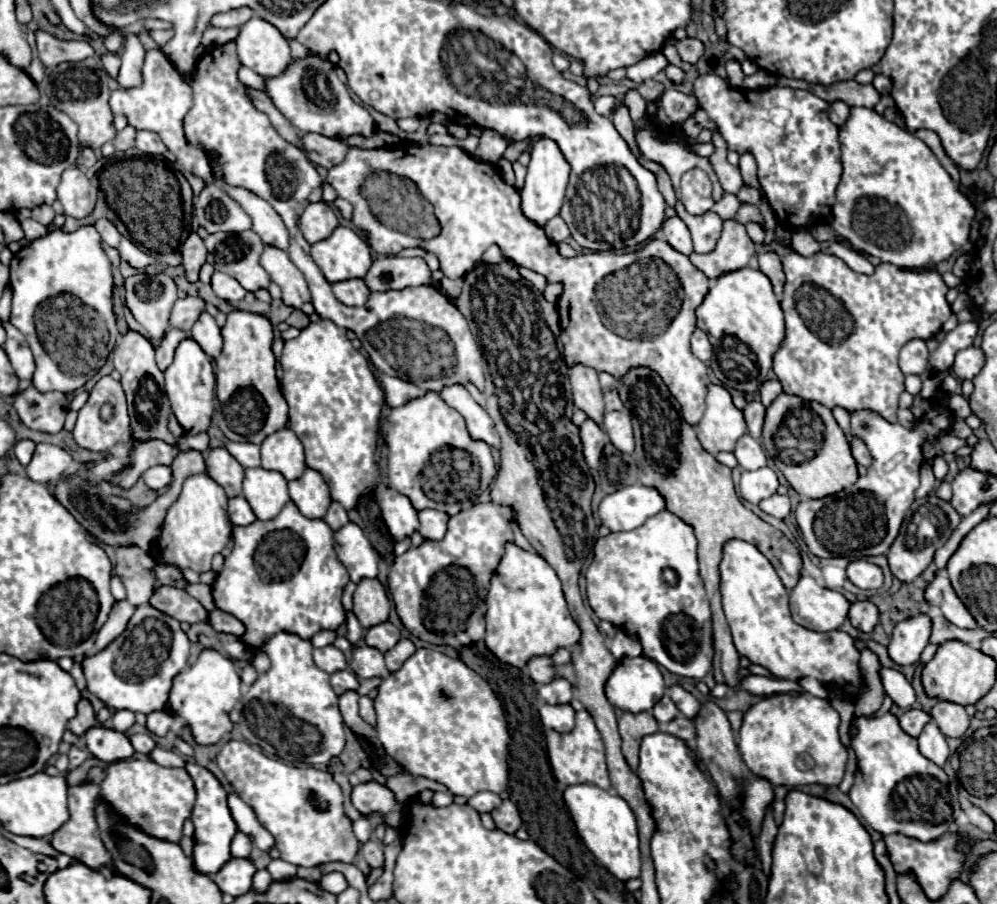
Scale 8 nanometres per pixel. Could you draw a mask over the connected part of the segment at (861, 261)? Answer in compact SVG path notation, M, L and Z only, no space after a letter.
M823 243L823 253L837 255L839 259L843 259L843 261L845 261L853 271L857 271L857 273L865 273L865 275L869 275L869 273L875 271L875 265L873 265L873 263L869 263L865 257L857 255L855 251L847 249L847 247L839 245L839 243Z

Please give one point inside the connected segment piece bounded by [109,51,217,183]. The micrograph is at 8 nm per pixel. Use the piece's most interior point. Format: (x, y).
(160, 104)

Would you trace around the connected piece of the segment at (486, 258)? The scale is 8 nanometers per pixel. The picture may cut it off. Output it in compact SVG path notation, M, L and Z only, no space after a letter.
M491 245L483 255L481 255L481 259L477 261L477 263L487 263L487 265L499 265L503 261L503 255L501 255L501 251L499 251L499 247L497 245Z

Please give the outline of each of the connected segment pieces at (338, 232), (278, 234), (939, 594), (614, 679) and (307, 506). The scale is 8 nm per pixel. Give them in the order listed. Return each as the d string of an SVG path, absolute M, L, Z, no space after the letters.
M339 225L329 239L311 245L311 255L329 283L365 277L371 267L367 241L343 225Z
M225 183L219 185L247 211L247 215L253 219L253 231L263 239L265 245L273 245L277 249L287 251L289 231L285 229L285 223L277 215L277 211L265 199L241 187L231 187Z
M937 573L929 585L925 587L925 601L933 607L939 607L945 619L957 627L975 627L971 613L965 609L961 599L955 595L949 577L945 573Z
M623 657L621 661L617 661L613 673L609 675L609 681L605 683L607 701L613 707L617 707L621 711L629 711L629 713L651 711L653 705L663 697L663 693L665 693L663 675L661 675L657 663L649 661L647 657Z
M305 469L299 479L289 483L289 495L297 509L309 519L323 519L331 505L329 487L313 469Z

